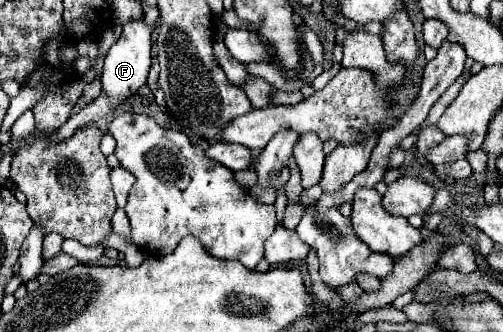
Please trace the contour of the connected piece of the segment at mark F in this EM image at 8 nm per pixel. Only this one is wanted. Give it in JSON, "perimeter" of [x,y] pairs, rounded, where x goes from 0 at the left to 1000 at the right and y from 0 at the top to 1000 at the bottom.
{"perimeter":[[[254,60],[243,78],[243,108],[235,127],[215,151],[207,181],[207,217],[203,217],[203,271],[223,301],[250,301],[258,283],[270,283],[278,259],[290,253],[294,217],[298,217],[298,96],[302,84],[278,60]]]}

